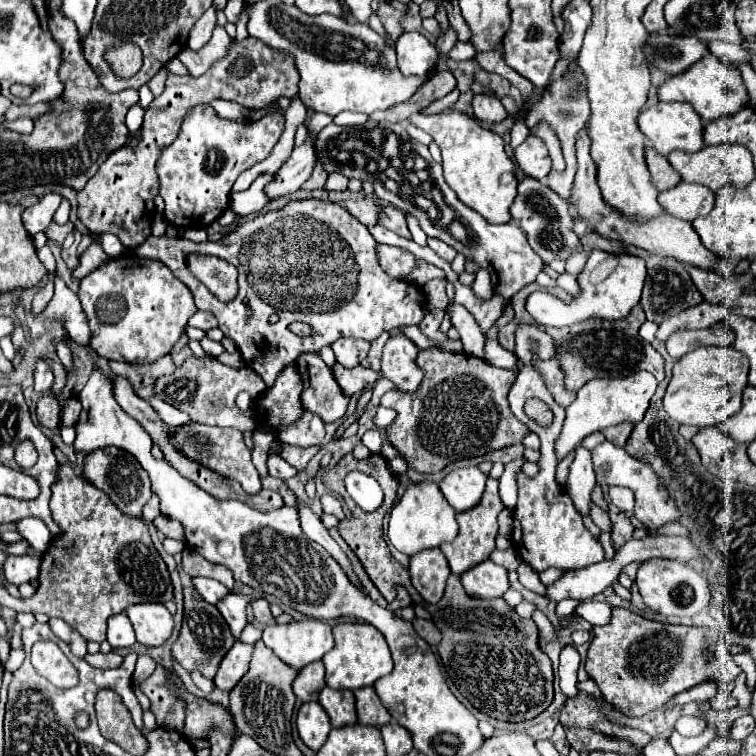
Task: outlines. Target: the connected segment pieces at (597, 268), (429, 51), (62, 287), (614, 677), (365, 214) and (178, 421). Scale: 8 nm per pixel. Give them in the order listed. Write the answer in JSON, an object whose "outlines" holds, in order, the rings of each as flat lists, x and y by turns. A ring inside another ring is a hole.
{"outlines":[[[592,250,584,270,578,274,578,286,580,286,578,300,574,296,572,302,564,302,546,290,538,290,528,296,526,310,542,326,568,326,588,318,620,320,620,318,626,318,630,310,640,302,644,278,646,278,646,264,642,258,628,256,628,254,608,256,606,252]],[[404,32,396,40,398,68,404,76,428,76,436,70,436,48,420,32]],[[54,276,54,284,56,284,54,298,46,306,46,310,40,314,40,319,64,322,70,332,70,338,76,344,90,348,88,318,80,306,78,296,64,284,64,280,60,276]],[[614,606,612,618,606,626,592,628,592,642,586,660,586,672,596,682,602,692,602,698,614,706,614,710,622,712,628,718,644,716,650,710,660,708,668,698,690,690,702,682,718,680,718,652,714,648,714,638,704,628,690,626,672,626,646,620,628,608]],[[369,181,362,182,362,188,366,198,364,200,348,200,348,202,338,202,339,206,344,206,350,214,356,214,360,218,360,222,364,222,368,228,370,226,376,226,378,220,380,220,380,210,384,208,382,204,378,204,372,196,374,196,374,190,372,190,372,183]],[[150,398,150,404,152,404,152,408,164,418,164,422,168,424,168,426,176,426,176,428,180,428,180,426,186,426,188,422,190,422,190,418,188,418,188,414,182,414,180,410,176,410,174,406,170,406,168,402,164,402,164,400,160,400,160,398]]]}

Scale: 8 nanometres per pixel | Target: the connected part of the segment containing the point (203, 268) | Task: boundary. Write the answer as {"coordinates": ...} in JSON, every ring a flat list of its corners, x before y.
{"coordinates":[[188,256,188,266,194,276,220,300,230,302,238,296,238,272,226,260,214,256]]}

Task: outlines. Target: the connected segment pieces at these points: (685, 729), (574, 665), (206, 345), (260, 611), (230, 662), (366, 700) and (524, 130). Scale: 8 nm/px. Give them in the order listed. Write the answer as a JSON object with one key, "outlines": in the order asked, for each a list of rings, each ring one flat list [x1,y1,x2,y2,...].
{"outlines":[[[682,716,676,722,676,732,682,736,697,736,706,728,706,722,703,719,693,716]],[[566,646,560,654,560,666,558,666,558,676,560,676,560,688,566,696,574,698,578,694,576,688,576,672,580,666,580,654,576,652,576,648]],[[202,338,202,340,200,340,200,346,202,346,202,350,204,350,208,356,218,356,218,354,224,352,222,344,220,344,220,342,214,342,214,340,210,340,210,338]],[[264,598,252,600,252,608,254,608,256,620,260,620,260,622,264,622,264,624,272,622,272,614,270,614,270,604,268,604,268,600,264,600]],[[234,642,230,652,224,656,224,662,220,664,214,684,220,690,230,692,240,682,240,678,248,672,250,658,252,658,252,646,244,644,244,642]],[[372,686,360,688,356,694,356,710,358,710,358,724,370,726,384,726,390,720,388,710,382,706,376,690]],[[524,116,514,124,514,128,512,128,512,132,510,132,510,146,512,148,516,148,520,142,524,142,524,138,528,136,530,132,528,132,528,126,524,124]]]}

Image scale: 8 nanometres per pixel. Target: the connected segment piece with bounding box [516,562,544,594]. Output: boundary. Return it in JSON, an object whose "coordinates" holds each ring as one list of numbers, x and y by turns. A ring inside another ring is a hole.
{"coordinates":[[522,562,516,572,518,572,518,580,520,580,520,584,522,584,524,588,528,588,530,592,536,592,536,594,542,594,542,592,544,592,544,584,540,582,538,572,534,572,528,564]]}

